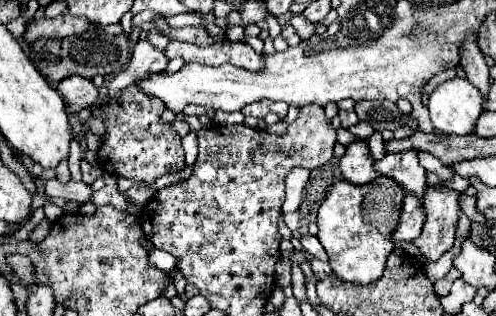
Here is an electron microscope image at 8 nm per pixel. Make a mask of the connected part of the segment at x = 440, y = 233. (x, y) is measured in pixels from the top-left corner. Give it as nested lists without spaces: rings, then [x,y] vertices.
[[[427,188],[423,196],[423,208],[427,214],[427,220],[423,224],[423,232],[413,244],[421,250],[425,258],[431,262],[439,260],[441,254],[445,254],[455,240],[455,228],[459,220],[459,192],[443,188]]]

